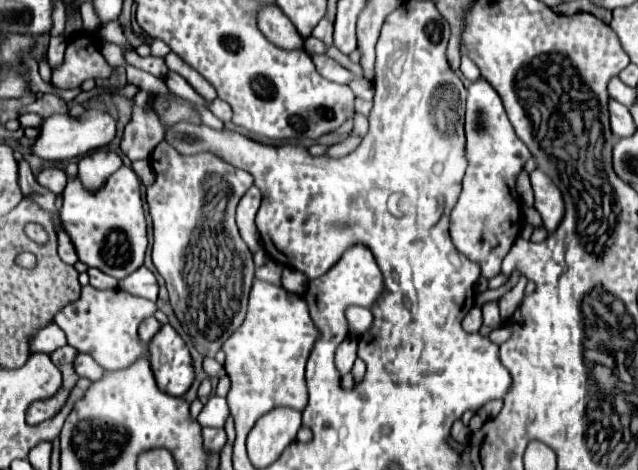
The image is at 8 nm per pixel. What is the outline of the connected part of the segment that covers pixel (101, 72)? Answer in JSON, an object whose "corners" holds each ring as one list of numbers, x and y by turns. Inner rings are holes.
{"corners":[[75,31,67,37,67,49,63,63,51,69,51,83,61,89,75,89,85,79,107,79,115,67,111,67,99,51,99,39,85,31]]}

